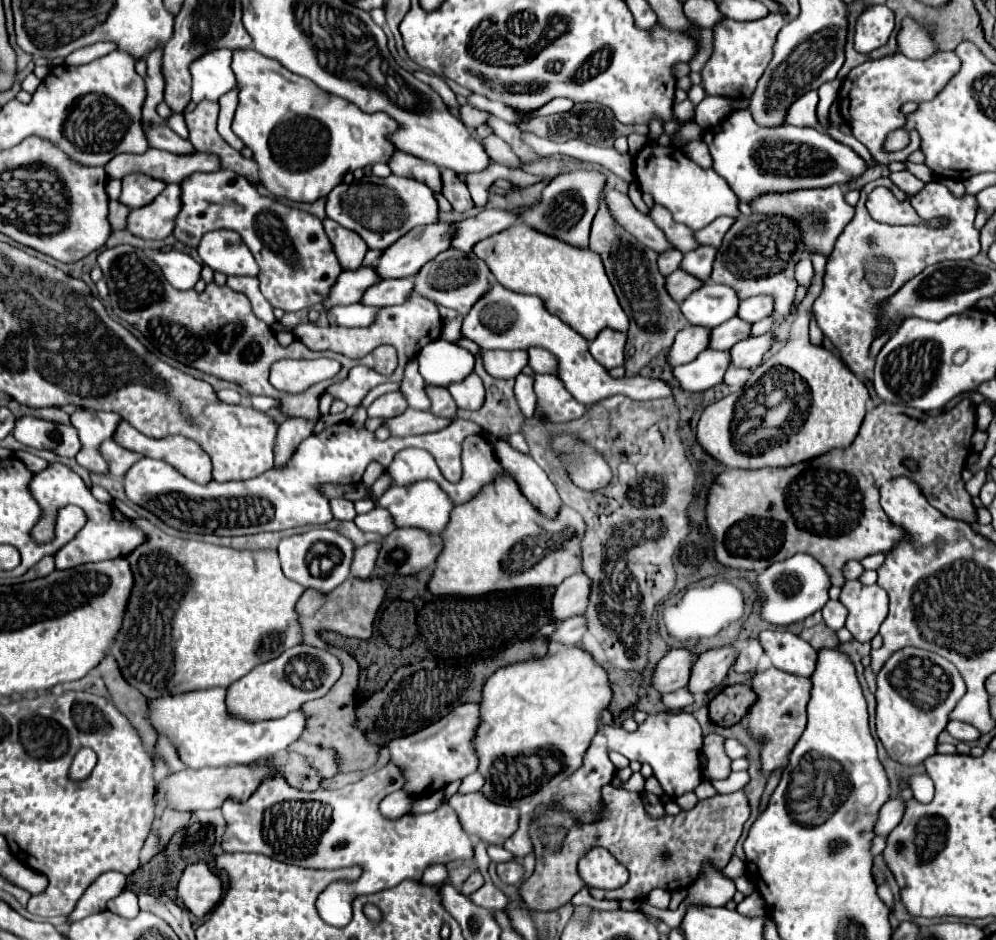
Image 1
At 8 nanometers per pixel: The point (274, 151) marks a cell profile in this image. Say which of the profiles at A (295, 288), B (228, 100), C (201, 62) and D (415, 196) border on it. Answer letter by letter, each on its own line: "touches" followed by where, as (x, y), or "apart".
A: touches (283, 199)
B: touches (233, 118)
C: touches (232, 69)
D: touches (333, 188)

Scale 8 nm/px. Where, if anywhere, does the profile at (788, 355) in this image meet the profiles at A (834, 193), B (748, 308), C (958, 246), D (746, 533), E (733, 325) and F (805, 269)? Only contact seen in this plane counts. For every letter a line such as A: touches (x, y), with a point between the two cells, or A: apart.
A: touches (818, 251)
B: apart
C: touches (821, 282)
D: touches (806, 459)
E: apart
F: touches (813, 270)

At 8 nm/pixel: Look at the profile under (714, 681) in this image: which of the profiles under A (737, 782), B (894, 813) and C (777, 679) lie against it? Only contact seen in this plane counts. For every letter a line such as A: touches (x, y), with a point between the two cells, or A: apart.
A: apart
B: apart
C: apart

